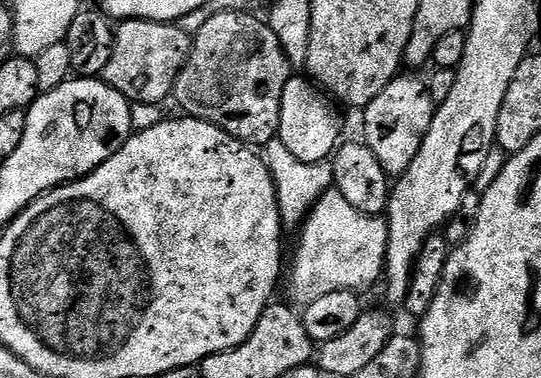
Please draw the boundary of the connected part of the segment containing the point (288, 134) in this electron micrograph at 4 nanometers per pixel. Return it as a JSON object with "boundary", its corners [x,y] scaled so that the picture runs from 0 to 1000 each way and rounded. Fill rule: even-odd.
{"boundary":[[[542,198],[521,243],[519,325],[514,365],[547,421],[564,434],[606,423],[630,365],[628,286],[569,206]]]}

